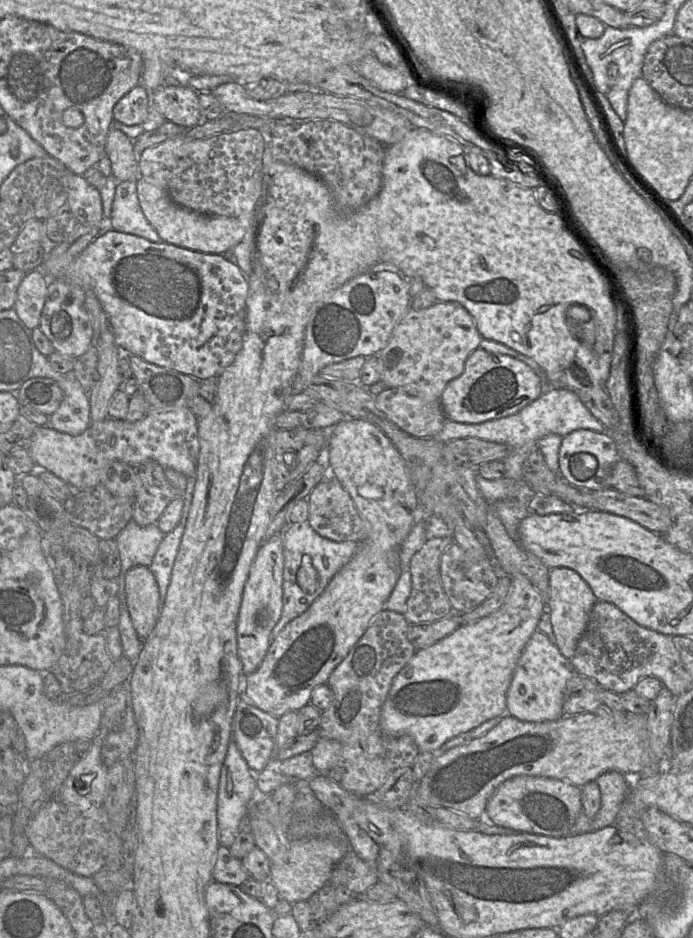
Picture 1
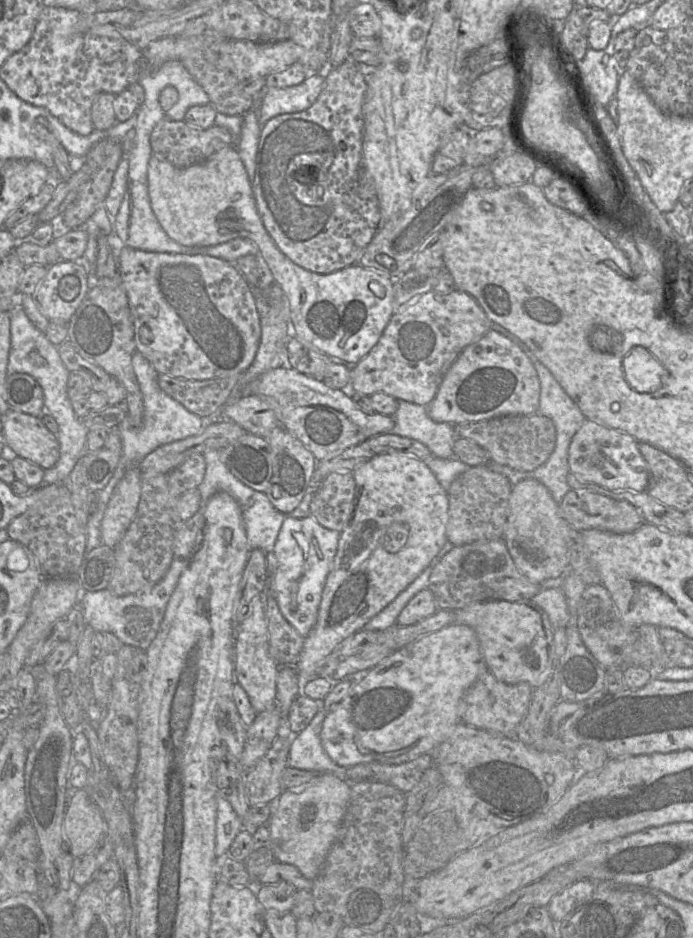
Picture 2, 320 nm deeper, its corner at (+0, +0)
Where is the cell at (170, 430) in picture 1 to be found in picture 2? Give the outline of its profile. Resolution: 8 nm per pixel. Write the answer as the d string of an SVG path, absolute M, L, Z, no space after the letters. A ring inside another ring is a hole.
M10 408L1 416L2 440L11 456L18 456L40 466L52 468L59 459L60 445L41 417Z

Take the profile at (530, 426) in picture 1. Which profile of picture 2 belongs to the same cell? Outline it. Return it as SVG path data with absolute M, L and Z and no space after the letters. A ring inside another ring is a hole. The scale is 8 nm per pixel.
M398 400L398 409L391 417L395 421L391 434L423 443L436 457L454 457L455 424L435 422L429 417L427 406Z

